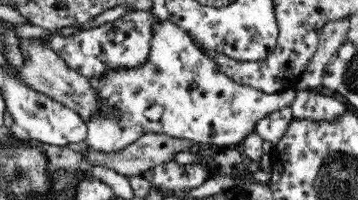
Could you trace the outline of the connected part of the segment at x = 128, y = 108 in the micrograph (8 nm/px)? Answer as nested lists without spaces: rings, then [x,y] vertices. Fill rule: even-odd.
[[[156,19],[151,24],[150,52],[146,62],[135,67],[109,68],[104,74],[90,79],[92,88],[96,91],[98,110],[91,114],[87,121],[86,145],[97,150],[118,150],[125,147],[143,135],[163,133],[177,139],[186,139],[203,146],[224,148],[239,146],[243,139],[251,133],[256,133],[256,125],[267,115],[290,107],[295,99],[296,89],[266,94],[253,87],[239,85],[221,73],[210,53],[201,53],[188,31],[171,19]],[[152,105],[161,105],[163,115],[159,122],[151,122],[144,117],[145,109]]]

